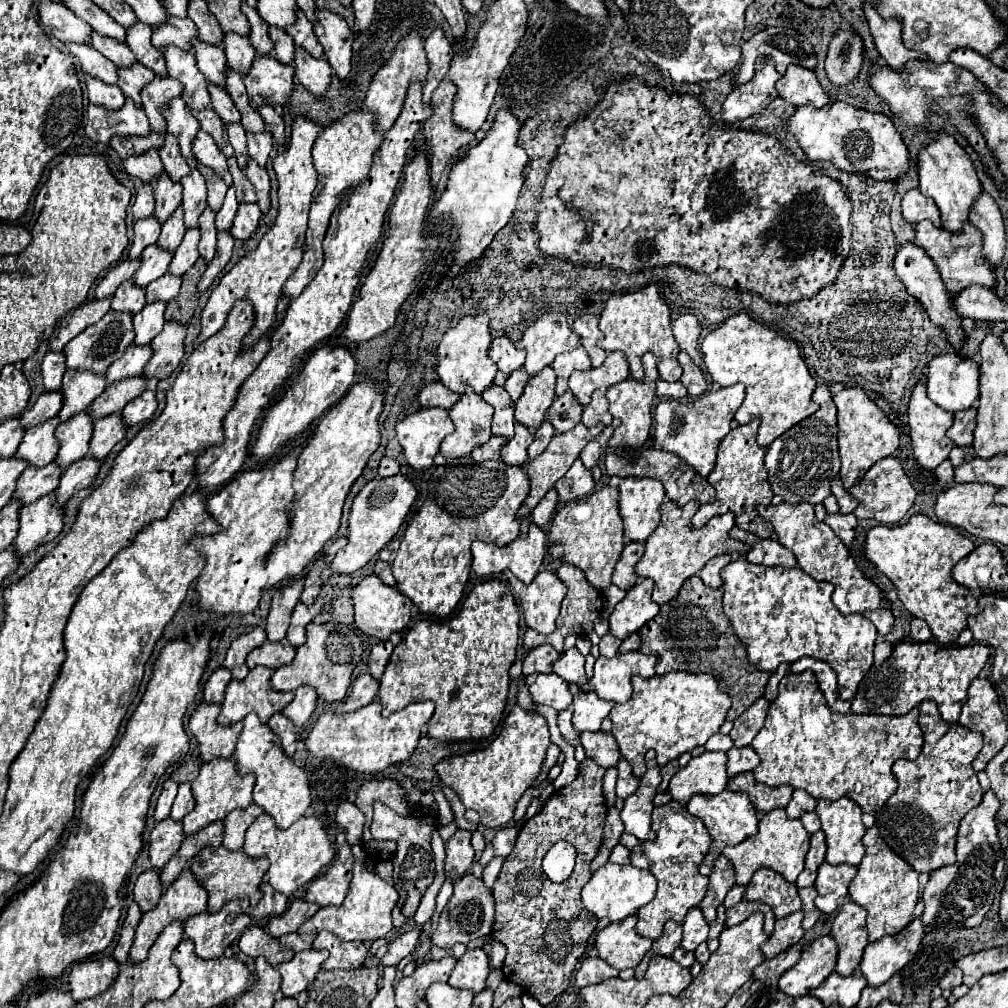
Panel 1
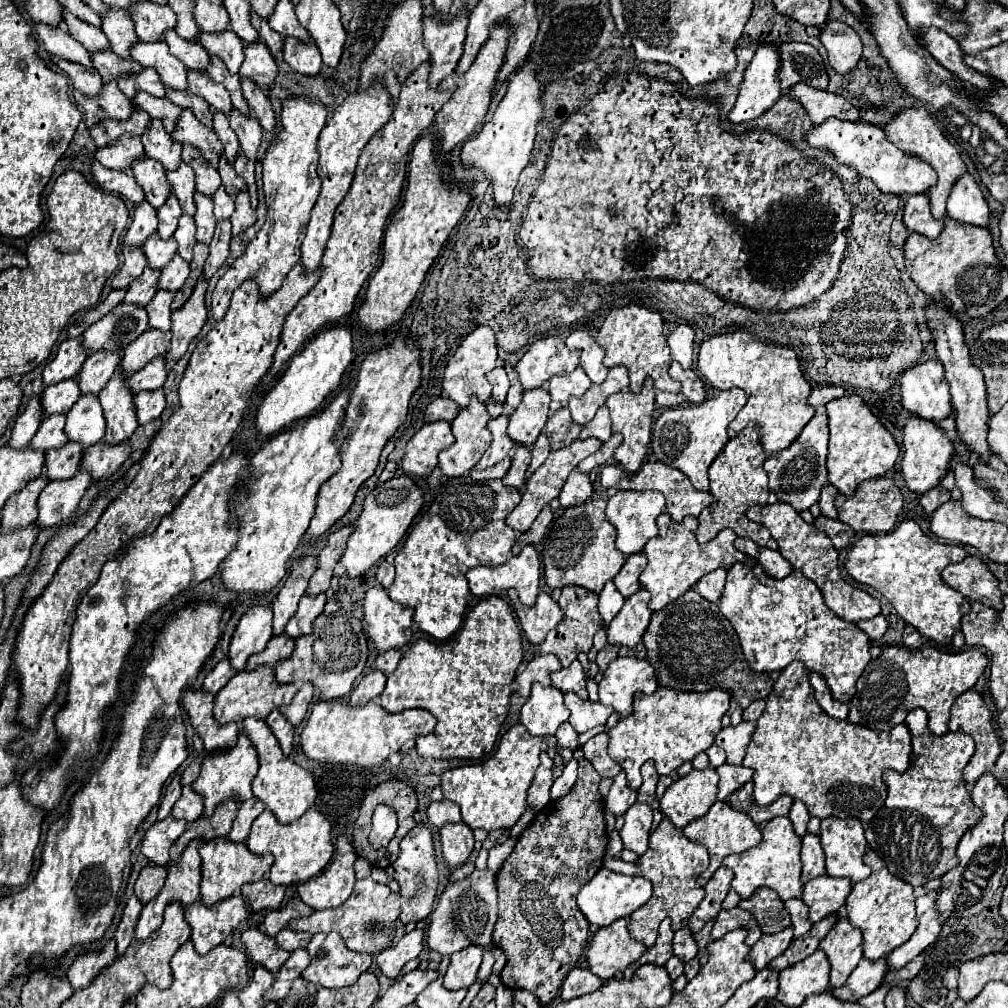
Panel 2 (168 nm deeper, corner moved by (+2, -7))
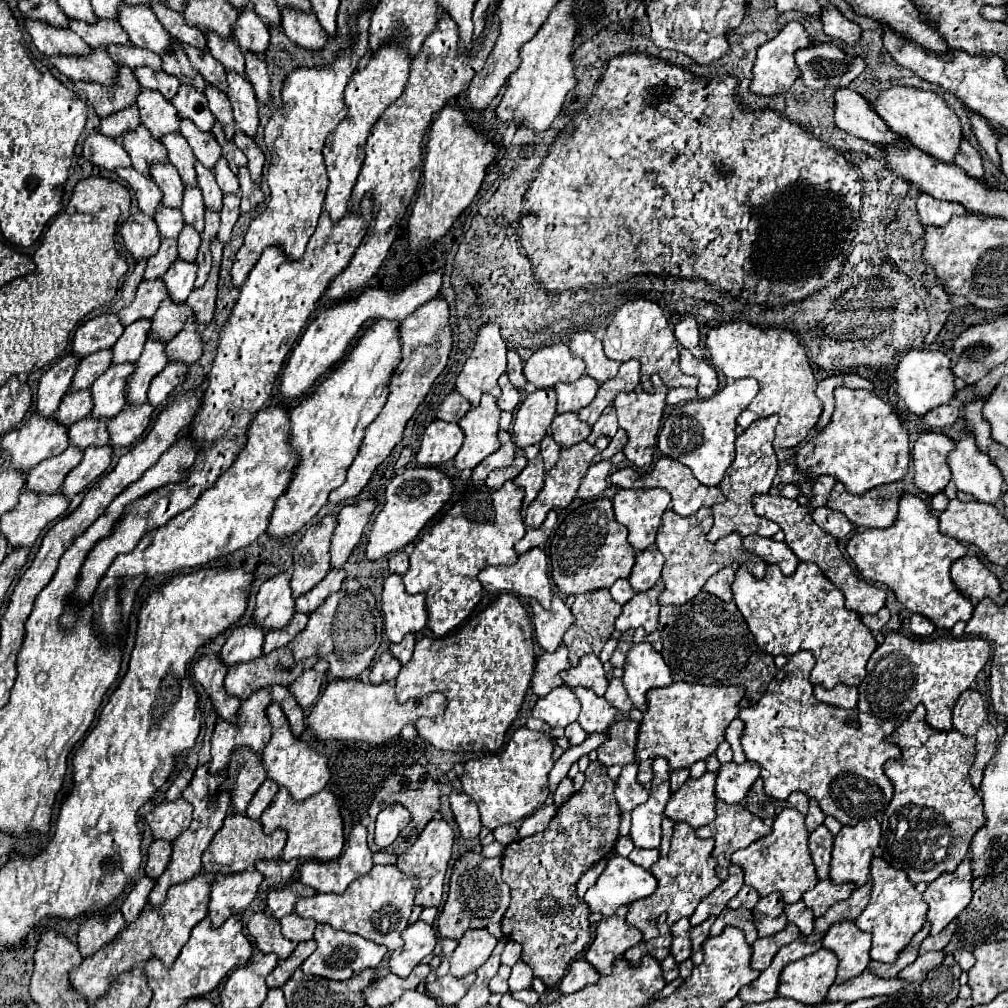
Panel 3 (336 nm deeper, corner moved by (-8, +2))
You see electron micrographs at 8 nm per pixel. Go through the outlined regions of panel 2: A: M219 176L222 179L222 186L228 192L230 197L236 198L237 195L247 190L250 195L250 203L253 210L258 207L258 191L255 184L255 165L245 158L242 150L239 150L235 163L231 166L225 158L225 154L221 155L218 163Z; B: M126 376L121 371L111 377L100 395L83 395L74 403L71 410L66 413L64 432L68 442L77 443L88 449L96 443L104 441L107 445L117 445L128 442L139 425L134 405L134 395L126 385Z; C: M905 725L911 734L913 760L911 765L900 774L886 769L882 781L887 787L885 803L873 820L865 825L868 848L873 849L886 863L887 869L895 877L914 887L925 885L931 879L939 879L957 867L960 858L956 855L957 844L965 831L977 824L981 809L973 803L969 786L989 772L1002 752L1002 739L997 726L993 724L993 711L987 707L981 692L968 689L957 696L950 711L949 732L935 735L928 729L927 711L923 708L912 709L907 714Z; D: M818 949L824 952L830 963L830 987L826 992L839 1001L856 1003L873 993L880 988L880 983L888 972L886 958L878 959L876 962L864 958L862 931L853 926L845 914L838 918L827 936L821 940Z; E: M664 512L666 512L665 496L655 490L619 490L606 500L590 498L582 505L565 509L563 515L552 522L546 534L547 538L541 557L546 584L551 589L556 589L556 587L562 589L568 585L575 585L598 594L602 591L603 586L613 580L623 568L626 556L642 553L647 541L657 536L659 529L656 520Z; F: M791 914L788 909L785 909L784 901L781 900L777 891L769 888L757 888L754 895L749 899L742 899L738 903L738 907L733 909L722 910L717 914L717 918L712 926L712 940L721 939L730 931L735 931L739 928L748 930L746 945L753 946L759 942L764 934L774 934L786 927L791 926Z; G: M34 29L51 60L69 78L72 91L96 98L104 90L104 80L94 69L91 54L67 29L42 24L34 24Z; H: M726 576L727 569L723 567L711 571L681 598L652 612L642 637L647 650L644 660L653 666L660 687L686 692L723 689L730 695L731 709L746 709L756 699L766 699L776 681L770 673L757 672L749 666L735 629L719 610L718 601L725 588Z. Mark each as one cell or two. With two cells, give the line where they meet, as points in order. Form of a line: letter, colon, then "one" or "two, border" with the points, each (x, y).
A: two, border (232, 166), (244, 181), (246, 189)
B: two, border (98, 396), (97, 398), (105, 421), (103, 440)
C: two, border (949, 731), (965, 732), (975, 743), (974, 752), (962, 775), (969, 785)
D: two, border (864, 958), (854, 967), (842, 985), (830, 987)
E: two, border (606, 500), (604, 514), (615, 530), (614, 544), (626, 555)
F: two, border (738, 907), (745, 909), (758, 922), (760, 929), (764, 933)
G: two, border (51, 57), (54, 55), (82, 64), (88, 68), (93, 68)
H: two, border (695, 587), (705, 598), (717, 604)

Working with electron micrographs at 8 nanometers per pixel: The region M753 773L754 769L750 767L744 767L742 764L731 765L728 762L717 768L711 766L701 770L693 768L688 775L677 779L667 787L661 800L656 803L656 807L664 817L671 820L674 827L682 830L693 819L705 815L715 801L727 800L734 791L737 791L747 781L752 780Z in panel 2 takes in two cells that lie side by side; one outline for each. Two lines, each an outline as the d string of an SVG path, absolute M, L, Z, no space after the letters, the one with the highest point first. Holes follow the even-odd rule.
M723 763L716 768L719 774L718 797L719 801L727 800L734 791L742 787L744 783L752 780L754 769L741 765L731 765Z
M693 768L667 787L656 807L674 827L682 830L693 819L705 815L718 801L719 780L716 768Z

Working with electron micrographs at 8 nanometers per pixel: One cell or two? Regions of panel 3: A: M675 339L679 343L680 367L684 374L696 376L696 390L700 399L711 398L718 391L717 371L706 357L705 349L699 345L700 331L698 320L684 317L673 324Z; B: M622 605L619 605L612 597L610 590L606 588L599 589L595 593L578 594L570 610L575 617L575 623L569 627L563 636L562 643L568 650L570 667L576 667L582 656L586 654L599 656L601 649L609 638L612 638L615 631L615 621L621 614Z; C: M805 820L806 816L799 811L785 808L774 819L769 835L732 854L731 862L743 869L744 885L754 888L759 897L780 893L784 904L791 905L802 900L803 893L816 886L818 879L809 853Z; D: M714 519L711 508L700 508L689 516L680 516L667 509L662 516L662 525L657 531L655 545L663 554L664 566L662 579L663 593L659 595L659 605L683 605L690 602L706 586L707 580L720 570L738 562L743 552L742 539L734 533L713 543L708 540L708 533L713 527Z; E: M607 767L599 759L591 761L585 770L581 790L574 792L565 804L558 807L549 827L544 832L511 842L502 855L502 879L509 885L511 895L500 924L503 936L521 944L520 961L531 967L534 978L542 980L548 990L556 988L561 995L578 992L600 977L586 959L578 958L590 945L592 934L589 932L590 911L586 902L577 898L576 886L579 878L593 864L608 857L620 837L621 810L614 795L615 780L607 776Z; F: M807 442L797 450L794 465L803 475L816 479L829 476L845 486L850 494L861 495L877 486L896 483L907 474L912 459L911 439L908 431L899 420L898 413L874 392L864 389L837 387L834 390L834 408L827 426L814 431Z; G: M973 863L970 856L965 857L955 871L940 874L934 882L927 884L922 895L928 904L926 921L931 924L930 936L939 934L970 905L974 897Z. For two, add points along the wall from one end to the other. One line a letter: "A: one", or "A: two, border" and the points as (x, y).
A: two, border (681, 348), (688, 349), (696, 357), (706, 357)
B: one
C: one
D: one
E: two, border (578, 958), (566, 968), (555, 987)
F: one
G: one

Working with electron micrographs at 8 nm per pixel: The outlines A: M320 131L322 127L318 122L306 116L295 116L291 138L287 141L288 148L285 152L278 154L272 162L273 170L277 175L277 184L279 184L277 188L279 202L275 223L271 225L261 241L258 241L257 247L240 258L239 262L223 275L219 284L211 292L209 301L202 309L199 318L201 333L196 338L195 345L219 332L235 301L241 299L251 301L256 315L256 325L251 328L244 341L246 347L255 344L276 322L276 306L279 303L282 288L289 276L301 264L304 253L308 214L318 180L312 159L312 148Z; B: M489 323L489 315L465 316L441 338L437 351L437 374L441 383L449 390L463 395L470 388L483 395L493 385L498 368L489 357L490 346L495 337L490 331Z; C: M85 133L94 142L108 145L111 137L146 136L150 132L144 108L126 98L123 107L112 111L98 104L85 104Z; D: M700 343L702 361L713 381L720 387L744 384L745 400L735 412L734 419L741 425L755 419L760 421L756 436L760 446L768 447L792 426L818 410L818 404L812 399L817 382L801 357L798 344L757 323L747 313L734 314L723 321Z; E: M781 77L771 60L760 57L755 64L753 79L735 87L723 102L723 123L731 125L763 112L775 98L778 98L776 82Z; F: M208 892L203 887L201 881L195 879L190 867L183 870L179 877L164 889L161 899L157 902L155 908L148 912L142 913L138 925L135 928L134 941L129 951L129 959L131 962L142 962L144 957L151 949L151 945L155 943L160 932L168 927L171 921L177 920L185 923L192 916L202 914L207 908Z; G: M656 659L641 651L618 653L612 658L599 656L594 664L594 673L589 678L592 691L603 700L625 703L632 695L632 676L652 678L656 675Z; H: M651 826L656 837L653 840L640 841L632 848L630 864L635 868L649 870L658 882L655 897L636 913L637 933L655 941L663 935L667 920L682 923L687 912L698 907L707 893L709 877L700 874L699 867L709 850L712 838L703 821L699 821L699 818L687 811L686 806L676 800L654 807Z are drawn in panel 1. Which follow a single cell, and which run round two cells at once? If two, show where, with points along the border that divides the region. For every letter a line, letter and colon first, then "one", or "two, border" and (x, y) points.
A: one
B: one
C: one
D: one
E: one
F: one
G: one
H: one

